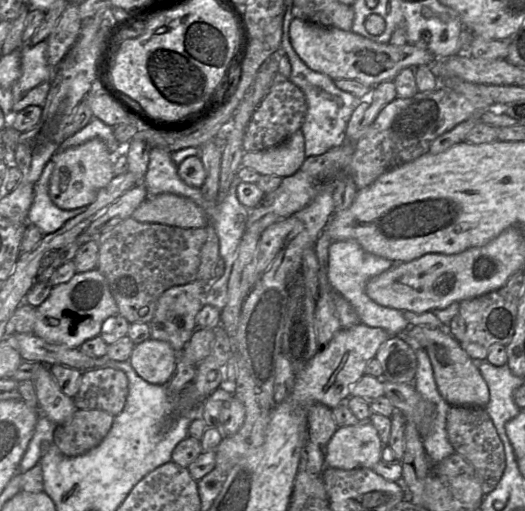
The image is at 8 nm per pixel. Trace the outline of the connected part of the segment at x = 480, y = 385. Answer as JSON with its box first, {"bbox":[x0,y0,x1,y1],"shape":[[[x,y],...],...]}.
{"bbox":[397,326,490,408],"shape":[[[410,326],[404,334],[397,336],[403,336],[404,340],[409,344],[413,342],[416,345],[414,346],[415,353],[416,348],[420,347],[427,352],[438,390],[451,406],[478,406],[484,408],[488,404],[490,398],[489,388],[477,367],[476,361],[469,357],[447,328],[432,329],[429,327]]]}

